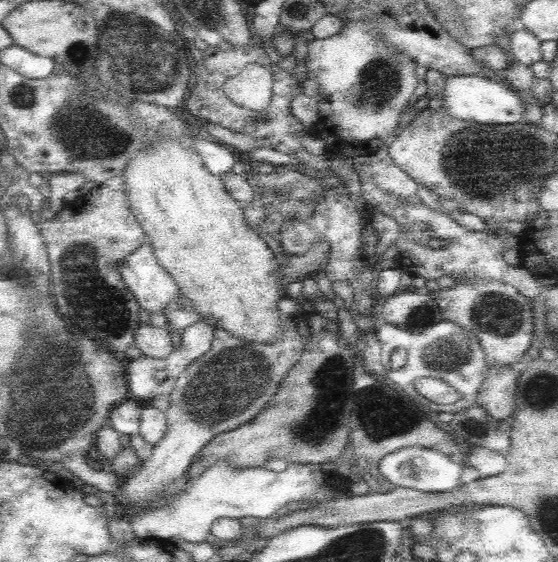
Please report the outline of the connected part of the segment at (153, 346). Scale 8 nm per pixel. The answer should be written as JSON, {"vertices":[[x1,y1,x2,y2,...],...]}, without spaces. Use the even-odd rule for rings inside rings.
{"vertices":[[144,322,139,324,135,333,134,345,141,349,142,354,147,357,165,359,174,349,168,330,153,326,150,322,149,324]]}

